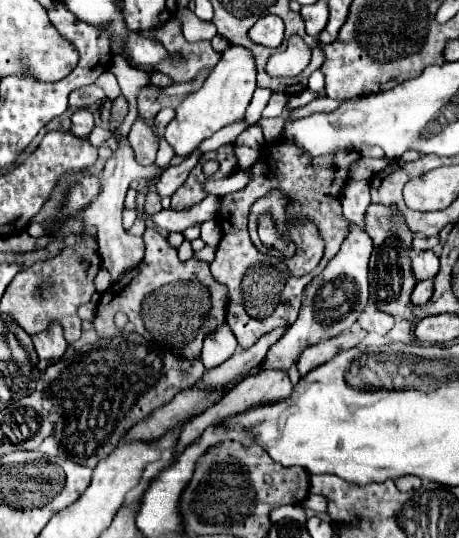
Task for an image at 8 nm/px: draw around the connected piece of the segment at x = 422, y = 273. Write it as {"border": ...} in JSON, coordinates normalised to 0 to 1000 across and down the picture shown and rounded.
{"border":[[[913,467],[900,470],[900,507],[908,522],[922,519],[943,519],[948,507],[956,504],[956,478],[948,474],[948,467]]]}

